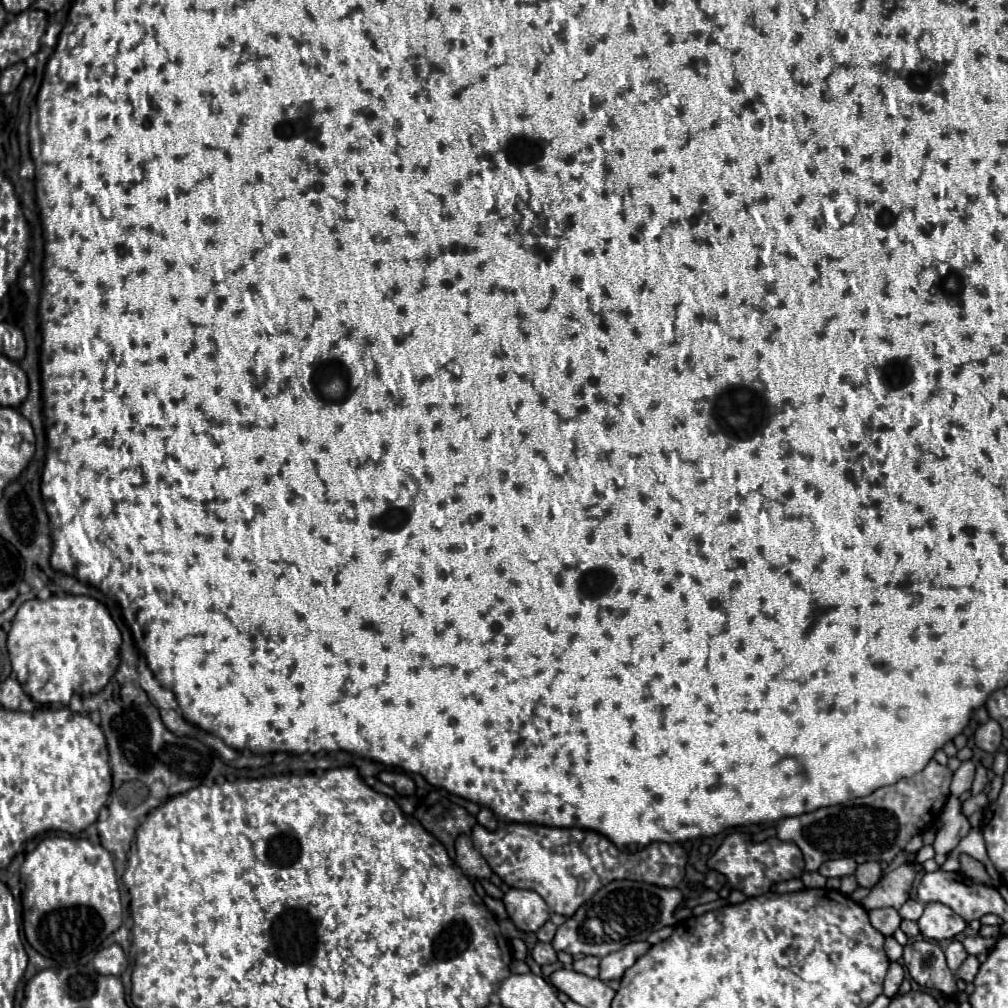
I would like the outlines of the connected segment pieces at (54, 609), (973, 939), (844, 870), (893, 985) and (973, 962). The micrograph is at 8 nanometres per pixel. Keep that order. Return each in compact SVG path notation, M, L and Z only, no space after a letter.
M51 596L49 600L27 600L15 614L11 632L7 636L7 650L13 666L13 674L23 686L25 694L39 704L69 706L71 698L99 694L103 686L115 676L119 668L121 632L113 622L109 610L91 596Z
M967 936L963 940L963 946L969 954L987 954L993 949L997 938L982 938L982 936Z
M839 858L839 860L829 860L819 868L819 874L823 874L825 878L843 878L843 876L851 876L855 874L855 860L851 858Z
M891 962L885 984L883 984L883 994L887 998L893 998L899 992L899 986L903 982L903 966L899 962Z
M967 956L967 960L961 964L961 968L957 970L957 978L965 980L965 982L973 982L975 974L979 970L979 960L977 956Z

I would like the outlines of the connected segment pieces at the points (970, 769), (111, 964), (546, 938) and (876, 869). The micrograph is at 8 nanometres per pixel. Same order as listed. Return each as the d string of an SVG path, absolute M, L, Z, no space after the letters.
M971 760L963 762L959 766L959 770L953 774L953 780L951 780L951 796L961 796L961 794L969 792L971 790L973 776L975 776L975 764Z
M113 944L109 948L103 948L95 954L93 958L93 966L95 966L95 972L97 974L113 974L113 976L119 976L125 966L127 966L127 960L125 960L125 954L121 950L119 944Z
M551 920L545 922L545 924L537 930L537 940L539 940L539 942L551 942L553 936L555 936L555 930L557 930L557 926L555 926Z
M863 862L863 864L859 864L855 876L857 876L859 886L863 886L863 888L871 888L871 886L875 886L875 884L879 882L881 866L879 866L877 862Z

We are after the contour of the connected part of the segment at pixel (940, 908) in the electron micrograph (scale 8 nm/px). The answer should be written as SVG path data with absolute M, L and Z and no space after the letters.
M939 902L925 904L925 912L919 918L921 934L931 940L953 938L955 934L963 932L965 928L967 928L967 924L963 922L963 918L957 916L949 906L939 904Z

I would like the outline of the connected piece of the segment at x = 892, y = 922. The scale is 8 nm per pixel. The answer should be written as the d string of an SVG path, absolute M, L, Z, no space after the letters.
M879 908L879 910L869 910L869 920L871 924L883 934L883 936L891 936L899 924L901 924L901 916L897 914L895 908Z

